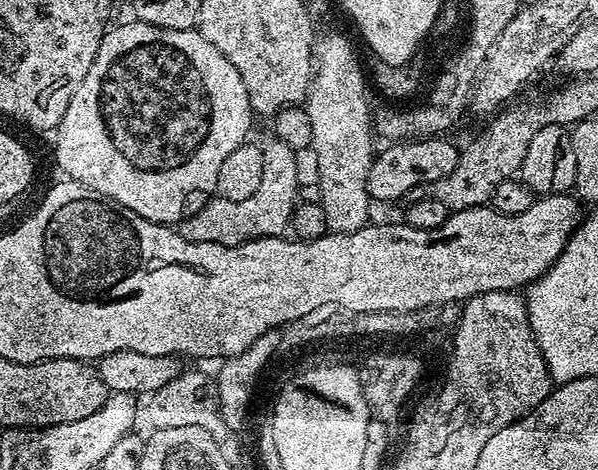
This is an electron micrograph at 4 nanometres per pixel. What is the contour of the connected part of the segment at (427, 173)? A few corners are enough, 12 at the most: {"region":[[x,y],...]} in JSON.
{"region":[[445,136],[387,144],[368,171],[375,202],[452,175]]}

